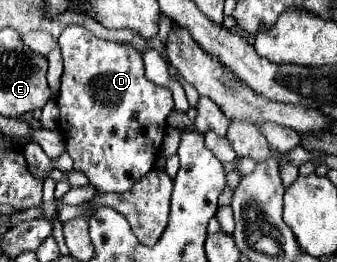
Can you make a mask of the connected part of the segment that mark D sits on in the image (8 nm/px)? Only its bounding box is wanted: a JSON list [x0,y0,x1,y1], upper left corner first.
[56,25,174,193]

